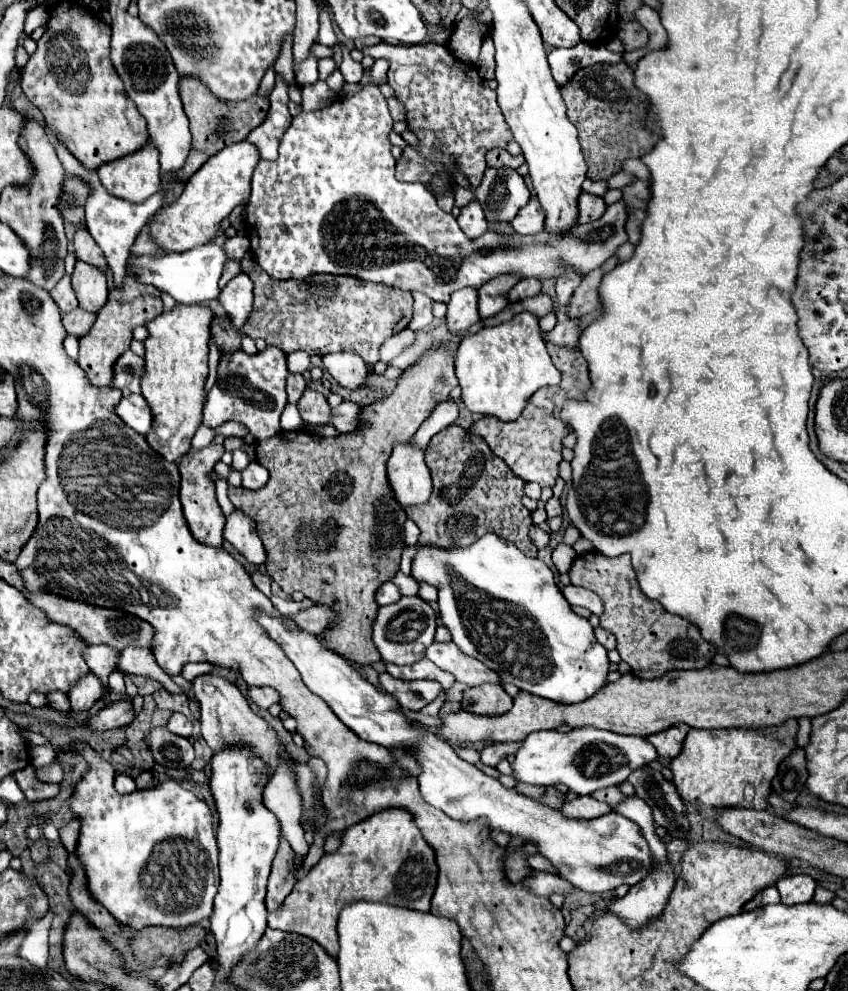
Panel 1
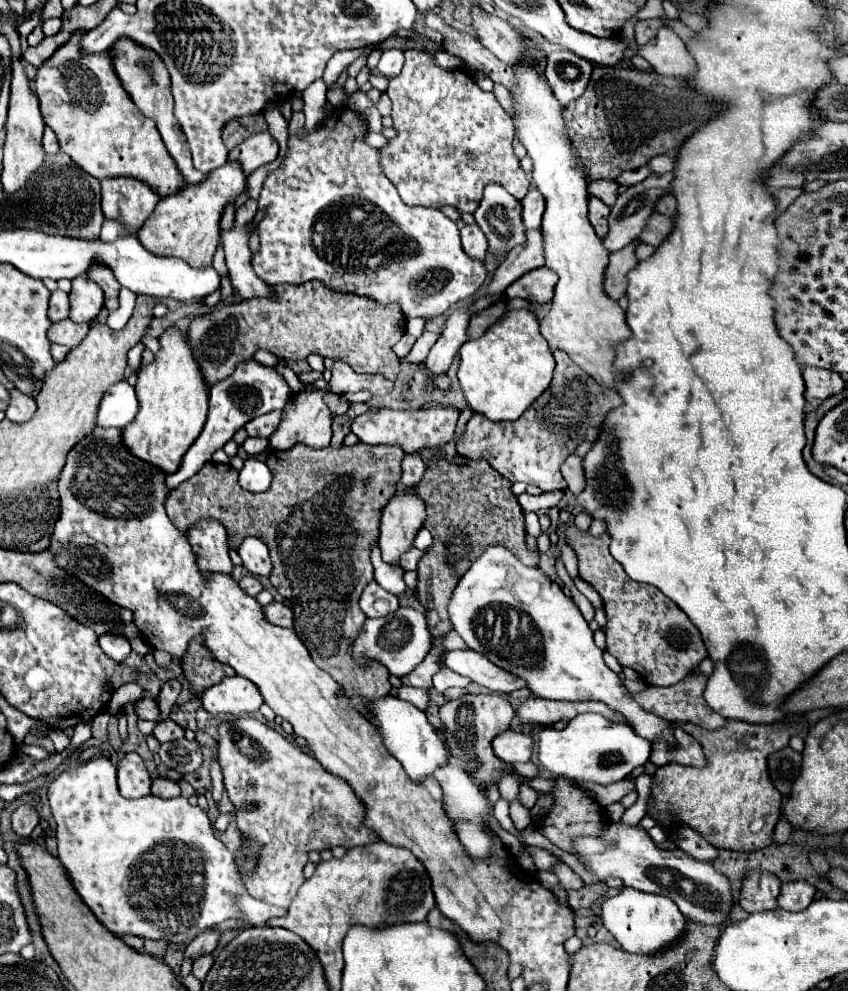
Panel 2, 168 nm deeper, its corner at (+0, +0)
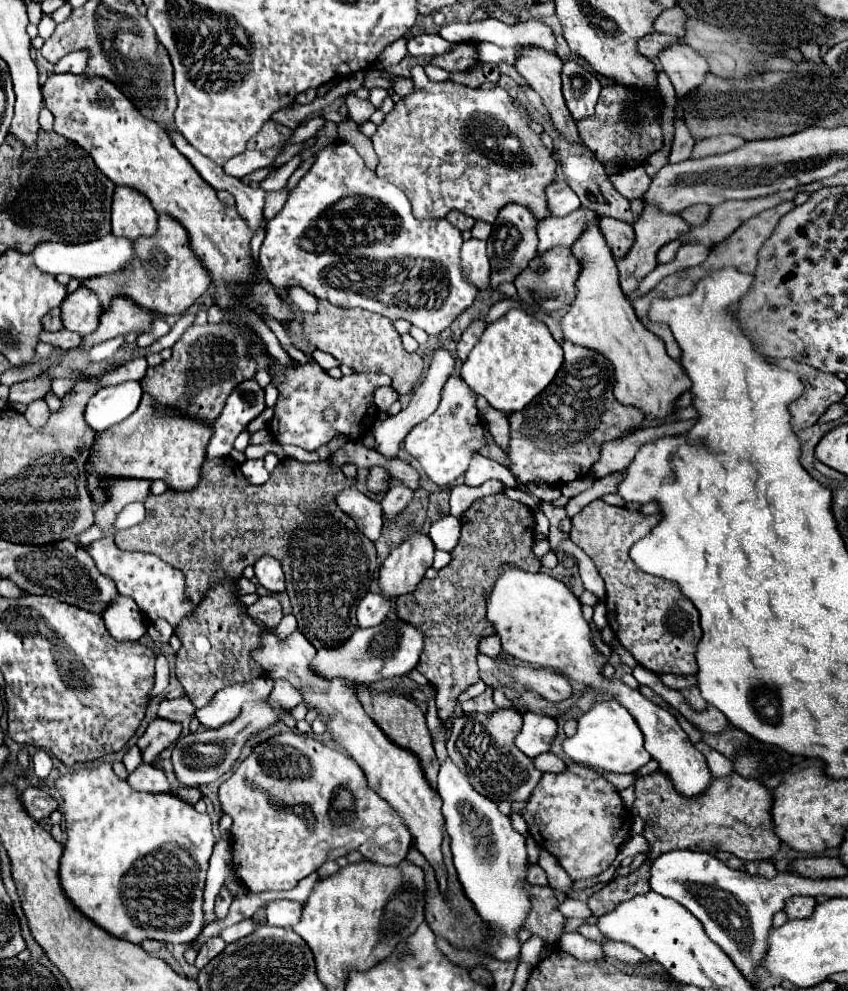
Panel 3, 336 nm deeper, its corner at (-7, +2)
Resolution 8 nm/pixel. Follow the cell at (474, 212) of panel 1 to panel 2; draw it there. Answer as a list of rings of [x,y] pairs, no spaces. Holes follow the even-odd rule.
[[[466,225],[460,231],[460,237],[462,237],[462,249],[464,249],[464,253],[468,257],[476,259],[476,261],[484,261],[488,243],[486,243],[486,237],[480,231],[480,227],[478,225]]]

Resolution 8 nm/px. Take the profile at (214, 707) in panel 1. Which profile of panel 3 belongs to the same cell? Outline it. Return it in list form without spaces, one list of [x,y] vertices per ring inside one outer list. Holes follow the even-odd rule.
[[[295,731],[279,733],[253,747],[251,755],[241,761],[233,775],[221,783],[219,801],[223,813],[233,817],[233,867],[235,875],[249,887],[249,891],[289,891],[301,879],[311,875],[327,859],[337,859],[347,855],[351,849],[359,851],[365,859],[397,865],[401,863],[411,847],[411,835],[395,811],[383,801],[373,789],[367,787],[365,775],[355,765],[355,761],[321,745],[319,741],[299,735]],[[301,759],[307,759],[307,773],[301,775]],[[359,789],[365,789],[365,795],[359,797]],[[388,826],[394,836],[386,845],[369,845],[369,837],[377,827]]]

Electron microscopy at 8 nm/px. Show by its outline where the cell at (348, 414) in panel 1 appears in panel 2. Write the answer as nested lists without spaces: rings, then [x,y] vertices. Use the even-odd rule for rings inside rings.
[[[432,407],[432,409],[410,409],[410,411],[390,411],[380,409],[380,413],[364,413],[352,421],[352,433],[358,435],[362,443],[368,445],[396,445],[404,453],[418,453],[424,449],[438,451],[454,437],[454,427],[460,411],[450,407]]]

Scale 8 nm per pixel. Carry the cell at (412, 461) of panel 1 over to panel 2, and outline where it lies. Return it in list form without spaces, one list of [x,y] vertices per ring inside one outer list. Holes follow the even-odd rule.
[[[414,489],[392,497],[392,501],[384,507],[378,537],[382,559],[386,563],[400,567],[400,557],[412,549],[414,537],[424,525],[424,519],[424,503],[420,503]]]

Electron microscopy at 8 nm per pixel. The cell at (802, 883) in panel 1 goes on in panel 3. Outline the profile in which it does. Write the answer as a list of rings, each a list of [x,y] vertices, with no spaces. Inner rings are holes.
[[[795,895],[791,899],[787,899],[785,903],[785,913],[789,919],[805,919],[813,913],[817,901],[815,897],[805,897],[805,895]]]

